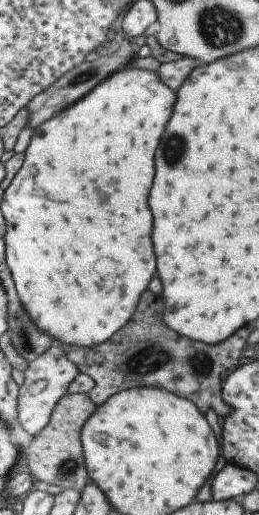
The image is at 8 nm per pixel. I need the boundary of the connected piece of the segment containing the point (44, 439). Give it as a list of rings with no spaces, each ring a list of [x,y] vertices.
[[[67,393],[60,404],[52,414],[52,421],[41,432],[32,438],[30,445],[25,448],[26,457],[29,461],[29,468],[33,471],[35,477],[38,478],[40,485],[42,483],[54,484],[63,489],[75,489],[83,491],[89,484],[89,471],[86,465],[84,446],[82,443],[82,433],[85,423],[96,414],[99,408],[96,402],[88,395],[88,393]]]

